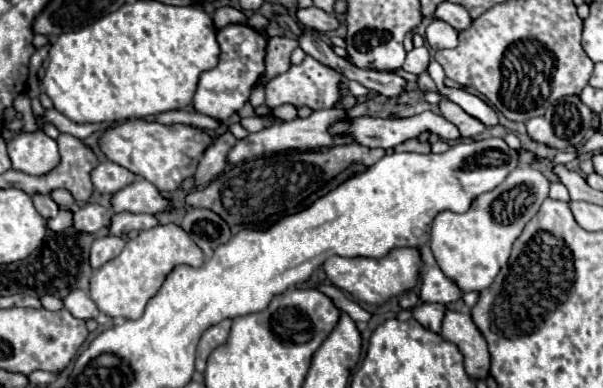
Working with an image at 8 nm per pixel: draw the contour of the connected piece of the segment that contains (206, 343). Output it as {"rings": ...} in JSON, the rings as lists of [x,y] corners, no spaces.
{"rings":[[[225,319],[225,321],[221,321],[221,323],[209,327],[209,329],[201,335],[201,341],[199,341],[199,345],[197,345],[197,359],[195,359],[197,371],[205,371],[207,357],[211,355],[211,351],[213,351],[215,347],[219,347],[221,343],[227,341],[229,331],[231,331],[231,319]]]}

